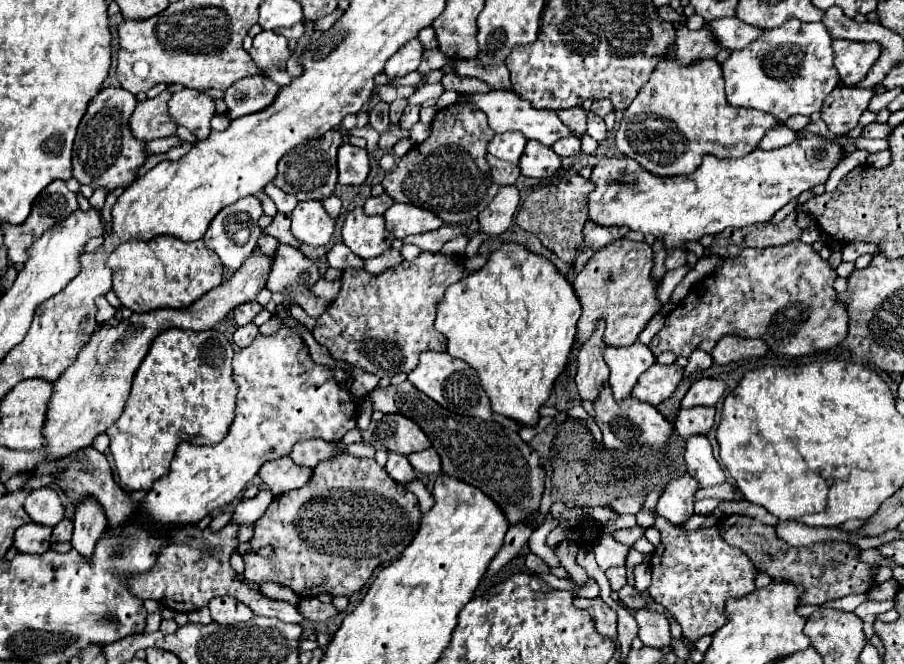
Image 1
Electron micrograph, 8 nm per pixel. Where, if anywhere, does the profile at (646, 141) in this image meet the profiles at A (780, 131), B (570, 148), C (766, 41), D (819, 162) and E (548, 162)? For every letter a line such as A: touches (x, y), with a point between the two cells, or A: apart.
A: touches (766, 133)
B: apart
C: touches (742, 107)
D: touches (688, 173)
E: apart

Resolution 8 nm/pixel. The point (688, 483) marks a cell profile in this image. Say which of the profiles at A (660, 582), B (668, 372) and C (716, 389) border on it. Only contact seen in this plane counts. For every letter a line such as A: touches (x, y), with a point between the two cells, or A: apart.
A: touches (667, 519)
B: apart
C: apart

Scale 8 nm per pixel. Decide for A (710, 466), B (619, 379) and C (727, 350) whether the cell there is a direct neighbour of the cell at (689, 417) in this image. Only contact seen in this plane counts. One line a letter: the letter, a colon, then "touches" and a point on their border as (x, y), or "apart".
A: touches (695, 434)
B: apart
C: apart

